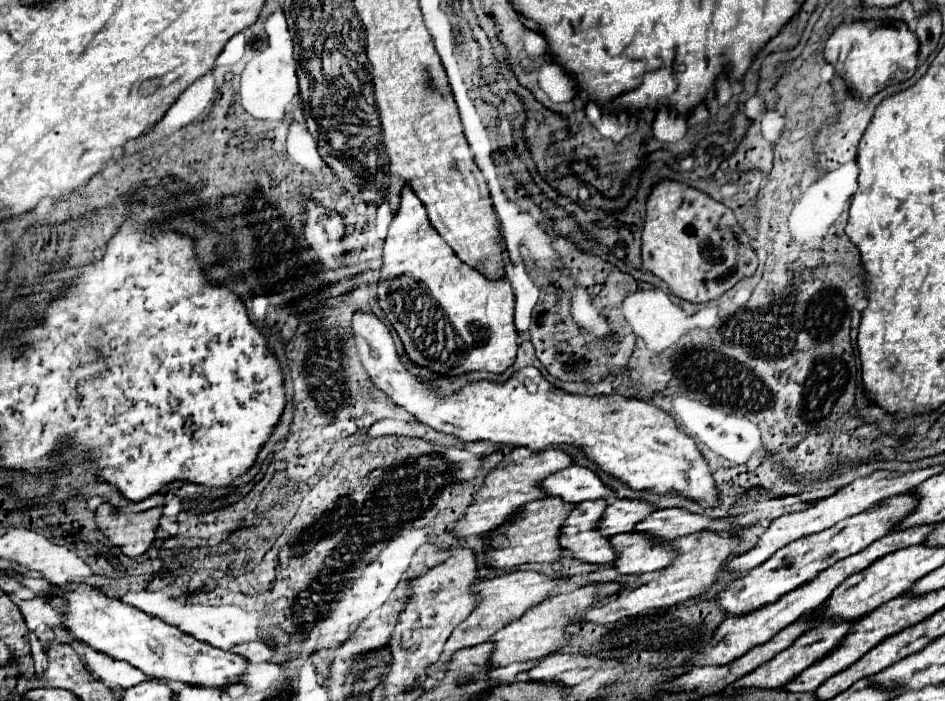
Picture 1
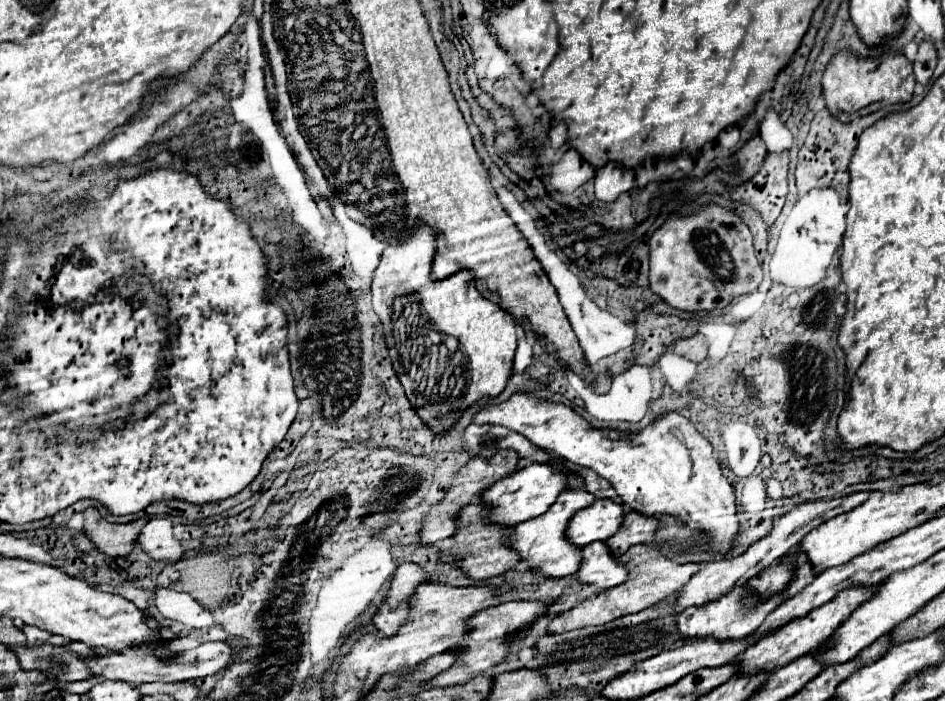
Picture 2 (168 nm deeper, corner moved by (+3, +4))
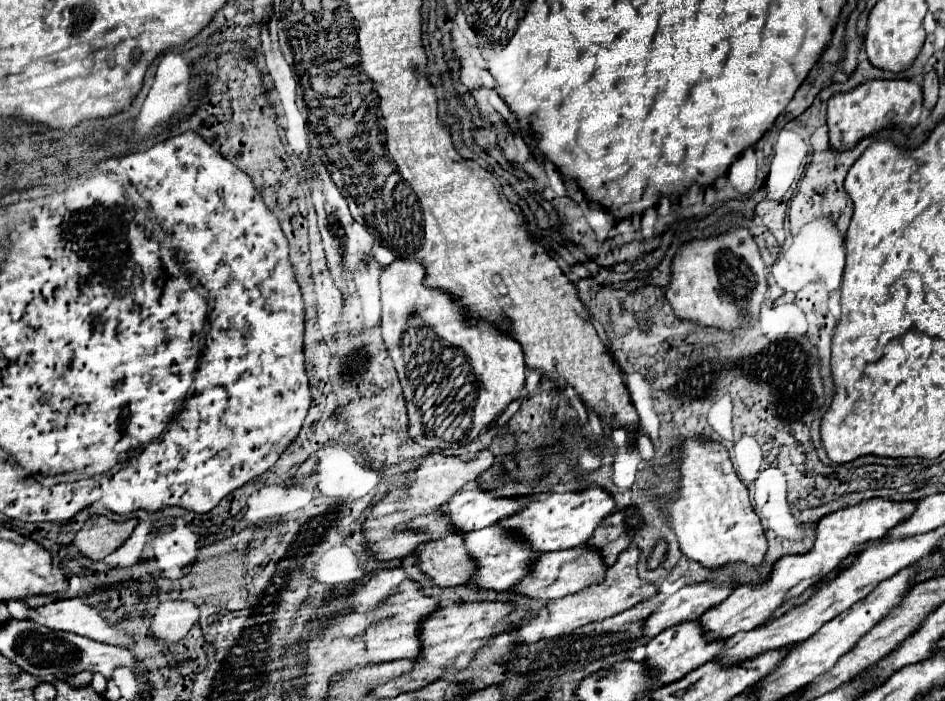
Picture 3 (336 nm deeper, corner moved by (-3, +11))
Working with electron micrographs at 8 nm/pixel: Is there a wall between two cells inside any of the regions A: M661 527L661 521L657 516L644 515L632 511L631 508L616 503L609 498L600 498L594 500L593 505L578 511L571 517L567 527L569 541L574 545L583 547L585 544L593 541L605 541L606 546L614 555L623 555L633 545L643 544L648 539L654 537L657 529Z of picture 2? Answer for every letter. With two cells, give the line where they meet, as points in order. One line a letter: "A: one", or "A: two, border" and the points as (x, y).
A: two, border (625, 507), (620, 527), (606, 542)

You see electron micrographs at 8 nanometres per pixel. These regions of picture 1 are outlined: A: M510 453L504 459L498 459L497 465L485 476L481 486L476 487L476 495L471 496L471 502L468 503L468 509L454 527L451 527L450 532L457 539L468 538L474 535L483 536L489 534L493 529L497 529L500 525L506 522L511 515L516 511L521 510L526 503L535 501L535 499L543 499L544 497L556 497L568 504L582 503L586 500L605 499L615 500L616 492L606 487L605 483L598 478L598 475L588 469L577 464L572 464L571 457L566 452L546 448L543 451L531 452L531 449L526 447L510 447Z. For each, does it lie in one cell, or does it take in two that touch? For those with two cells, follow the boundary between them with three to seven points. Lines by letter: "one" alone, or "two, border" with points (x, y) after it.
A: two, border (571, 464), (562, 470), (552, 472), (538, 484), (547, 495)

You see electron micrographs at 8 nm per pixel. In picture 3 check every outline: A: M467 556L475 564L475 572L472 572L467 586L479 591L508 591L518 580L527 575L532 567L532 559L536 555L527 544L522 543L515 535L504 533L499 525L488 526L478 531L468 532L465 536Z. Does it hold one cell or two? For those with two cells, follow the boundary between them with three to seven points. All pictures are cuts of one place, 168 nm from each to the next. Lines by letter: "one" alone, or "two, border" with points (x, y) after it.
A: one

